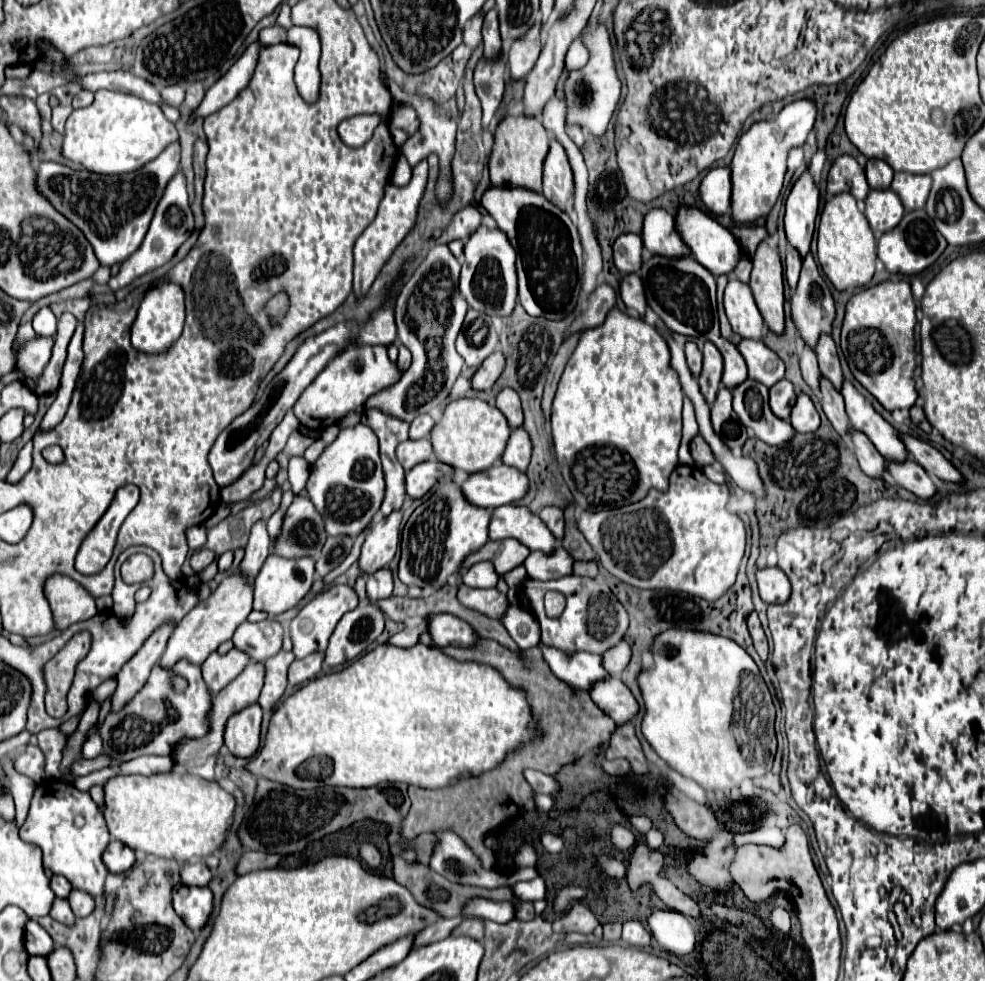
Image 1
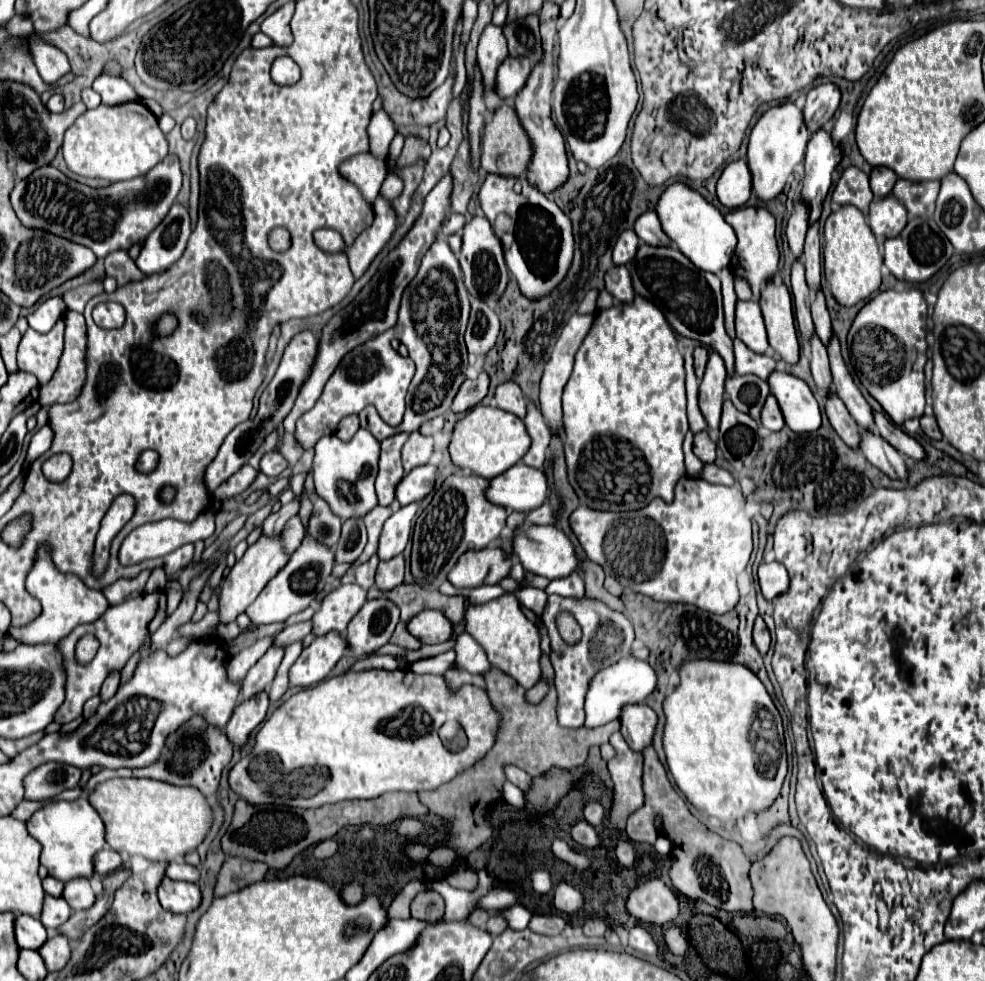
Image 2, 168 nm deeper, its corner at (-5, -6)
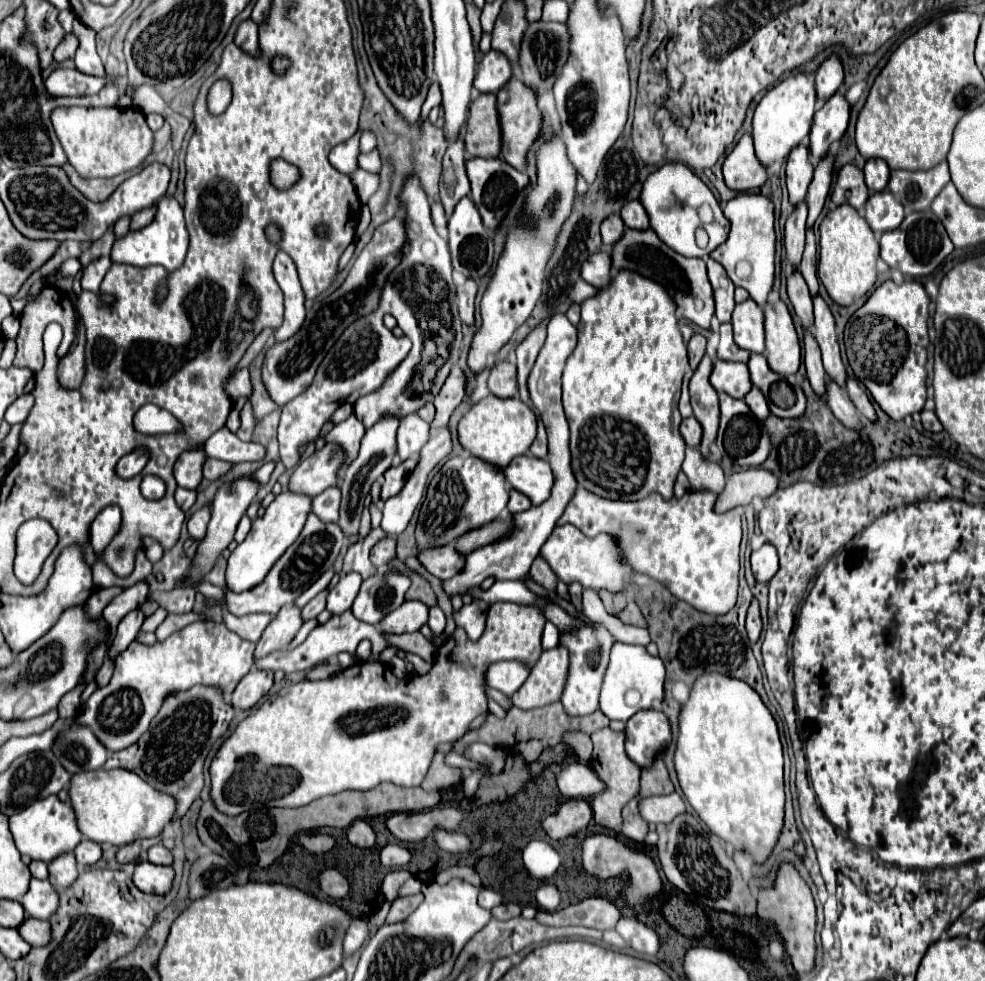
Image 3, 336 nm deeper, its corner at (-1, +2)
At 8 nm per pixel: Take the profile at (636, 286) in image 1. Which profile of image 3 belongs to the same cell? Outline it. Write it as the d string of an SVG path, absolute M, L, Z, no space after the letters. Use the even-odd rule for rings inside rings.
M601 250L593 256L589 256L589 260L581 268L581 276L583 276L583 280L593 284L595 288L609 286L609 282L613 278L613 274L611 274L611 254Z

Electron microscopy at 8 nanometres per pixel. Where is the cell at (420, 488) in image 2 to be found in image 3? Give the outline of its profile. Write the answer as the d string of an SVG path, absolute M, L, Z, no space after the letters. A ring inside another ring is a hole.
M409 458L409 460L401 462L399 466L391 466L385 472L385 484L383 484L383 490L381 490L381 500L397 496L403 490L403 484L407 480L407 472L411 472L411 468L415 468L415 464L417 464L417 460Z

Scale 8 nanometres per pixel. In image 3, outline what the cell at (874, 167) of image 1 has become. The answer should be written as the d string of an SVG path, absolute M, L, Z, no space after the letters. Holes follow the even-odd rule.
M871 158L865 164L865 184L869 188L869 192L881 192L887 188L887 180L889 180L889 166L881 160L881 158Z

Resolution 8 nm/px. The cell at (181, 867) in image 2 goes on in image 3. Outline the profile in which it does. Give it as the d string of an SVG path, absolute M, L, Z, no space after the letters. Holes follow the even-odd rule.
M157 844L157 846L151 846L147 850L147 860L151 864L161 864L161 866L171 866L173 864L173 854L163 846L163 844Z

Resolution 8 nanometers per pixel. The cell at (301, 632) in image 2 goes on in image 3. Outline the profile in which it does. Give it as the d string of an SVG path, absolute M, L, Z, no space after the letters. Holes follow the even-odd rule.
M327 590L319 592L319 594L301 610L301 618L303 618L303 620L311 620L311 618L315 618L321 610L325 610L325 598L327 598Z

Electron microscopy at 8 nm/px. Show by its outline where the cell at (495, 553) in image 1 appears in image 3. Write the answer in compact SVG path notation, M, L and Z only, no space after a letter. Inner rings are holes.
M441 546L419 552L419 560L433 576L437 576L439 580L449 580L463 570L465 554L457 552L453 546Z

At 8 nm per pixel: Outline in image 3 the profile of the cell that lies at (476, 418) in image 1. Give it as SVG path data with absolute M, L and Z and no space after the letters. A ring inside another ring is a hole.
M489 394L487 398L479 400L471 406L471 410L459 420L457 426L459 444L471 452L473 456L497 466L505 468L515 456L521 456L529 450L531 442L537 434L537 420L535 414L527 404L523 404L519 398L497 398Z

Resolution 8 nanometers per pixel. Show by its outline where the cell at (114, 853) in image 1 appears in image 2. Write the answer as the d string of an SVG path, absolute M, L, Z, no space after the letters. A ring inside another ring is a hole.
M111 848L99 850L95 854L95 858L93 858L93 870L97 874L101 874L101 876L115 872L119 866L121 866L121 856L115 850L111 850Z

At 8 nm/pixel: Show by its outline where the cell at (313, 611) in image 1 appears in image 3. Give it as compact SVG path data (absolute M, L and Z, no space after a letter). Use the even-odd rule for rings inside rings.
M349 572L349 574L341 574L339 584L329 592L327 596L327 610L331 614L343 614L345 610L351 608L359 588L361 588L361 576L357 572Z

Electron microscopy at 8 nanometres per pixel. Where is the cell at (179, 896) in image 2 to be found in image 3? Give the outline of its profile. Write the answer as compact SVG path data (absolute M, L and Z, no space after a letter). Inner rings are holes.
M145 860L135 866L133 882L143 892L167 894L175 882L175 870L171 866L155 866Z

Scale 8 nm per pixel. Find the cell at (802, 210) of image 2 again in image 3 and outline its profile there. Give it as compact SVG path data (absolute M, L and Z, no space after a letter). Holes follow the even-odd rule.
M799 144L795 152L787 158L787 190L789 190L789 204L801 204L807 196L807 188L811 184L811 172L815 170L809 150L805 144Z

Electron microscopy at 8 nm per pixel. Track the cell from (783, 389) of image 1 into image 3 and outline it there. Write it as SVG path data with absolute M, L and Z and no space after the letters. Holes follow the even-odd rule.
M753 388L747 396L745 396L745 402L747 406L751 408L751 412L757 416L757 420L765 420L771 412L769 412L769 406L767 406L767 398L763 396L763 392L759 392L759 388Z

